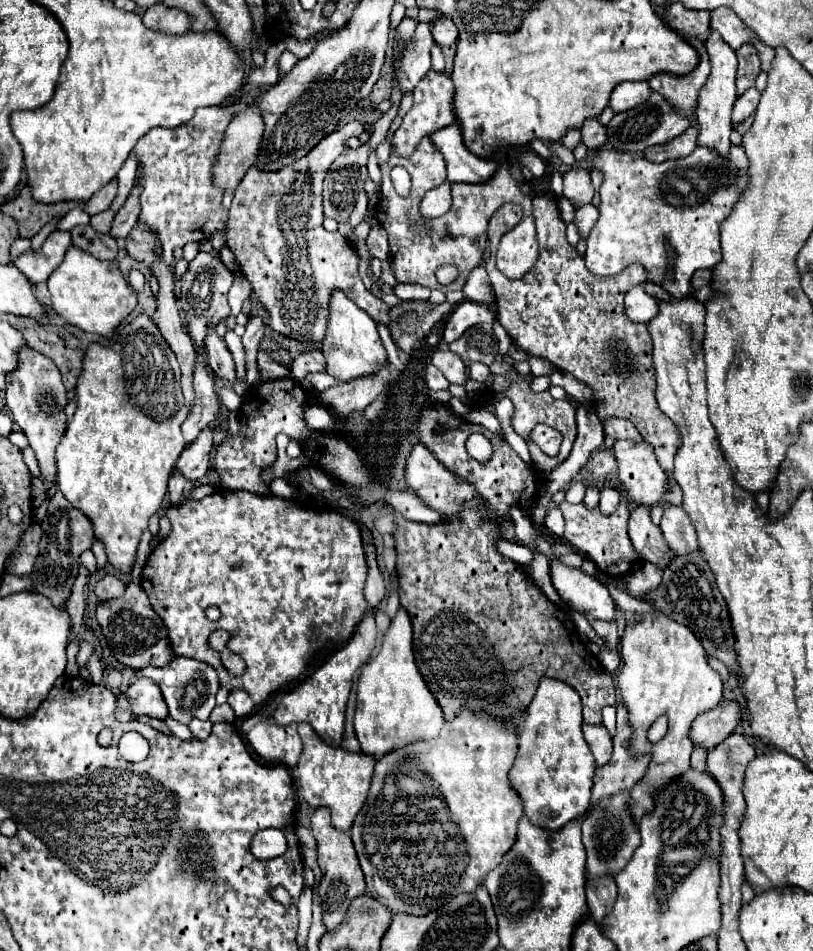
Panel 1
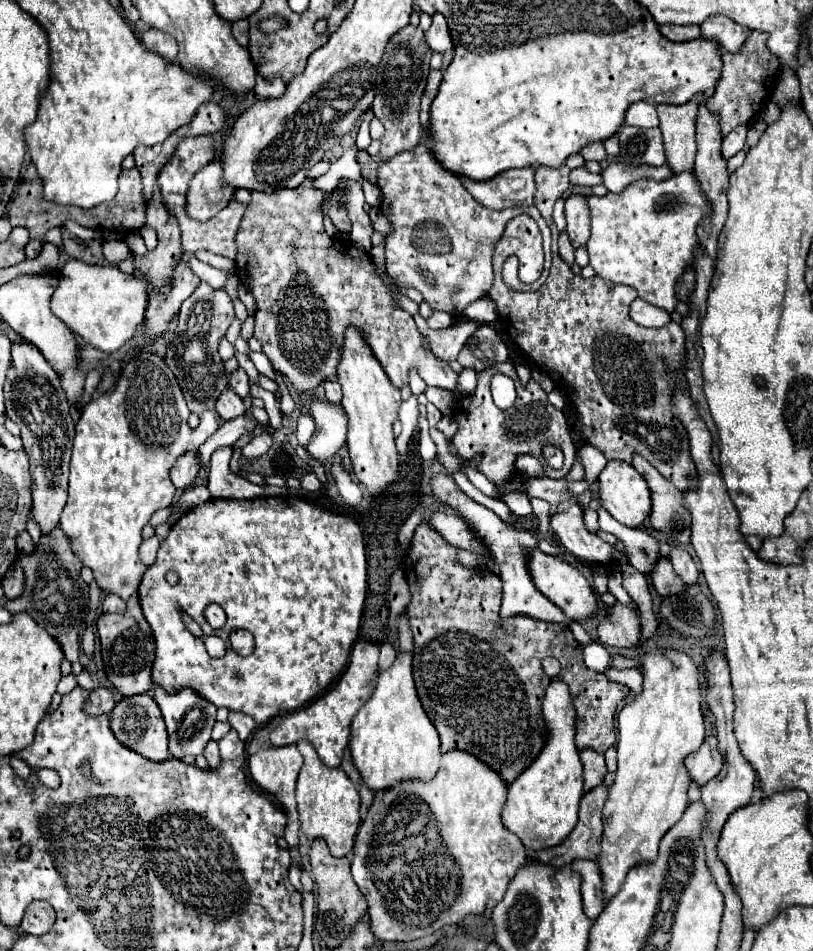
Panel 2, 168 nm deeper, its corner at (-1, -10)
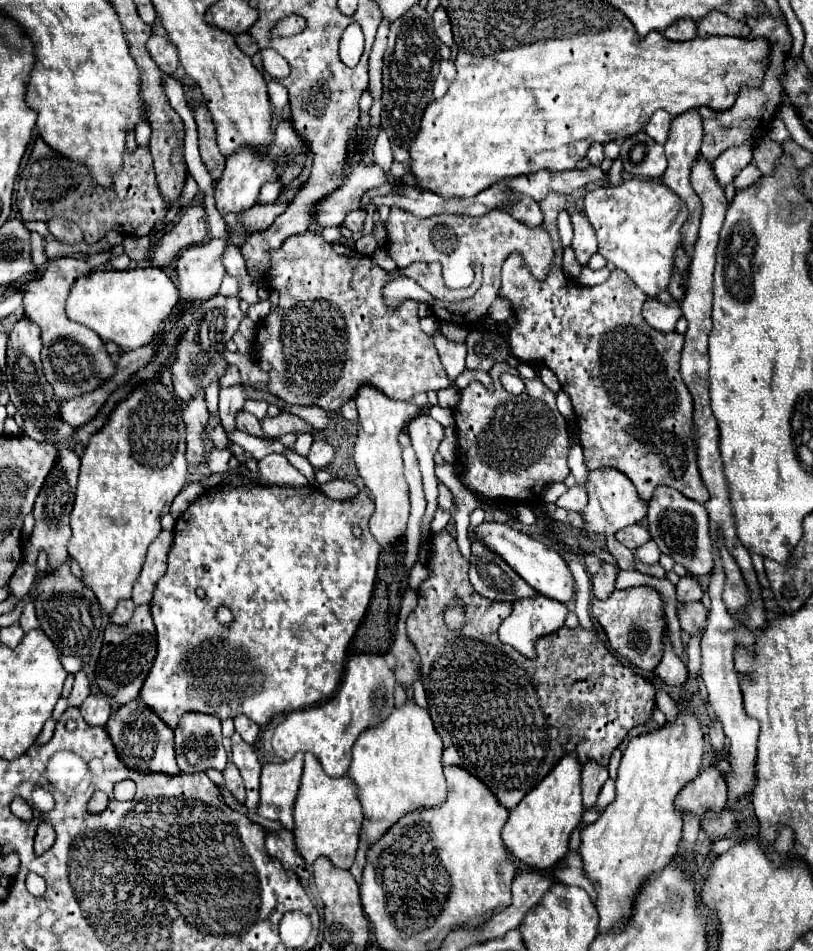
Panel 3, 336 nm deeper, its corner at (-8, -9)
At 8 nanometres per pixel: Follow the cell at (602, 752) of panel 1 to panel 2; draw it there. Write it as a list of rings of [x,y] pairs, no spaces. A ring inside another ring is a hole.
[[[587,748],[581,752],[581,762],[583,762],[583,788],[585,792],[589,792],[591,788],[599,786],[607,774],[605,758],[593,752],[591,748]]]

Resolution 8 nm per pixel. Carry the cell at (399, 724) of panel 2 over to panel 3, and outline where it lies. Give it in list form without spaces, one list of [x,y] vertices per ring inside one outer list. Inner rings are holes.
[[[408,697],[404,705],[394,707],[384,723],[378,727],[370,727],[362,731],[352,747],[352,765],[350,765],[350,779],[358,785],[358,797],[364,809],[364,823],[360,839],[366,839],[370,845],[388,831],[404,813],[410,813],[420,807],[434,807],[446,799],[446,779],[442,773],[442,739],[434,729],[434,723],[426,709],[422,709],[414,697]]]

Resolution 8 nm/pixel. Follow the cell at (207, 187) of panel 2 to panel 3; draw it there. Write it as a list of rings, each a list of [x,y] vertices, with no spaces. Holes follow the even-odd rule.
[[[200,201],[196,205],[186,207],[180,215],[178,225],[174,225],[168,233],[164,233],[160,243],[156,243],[150,249],[150,259],[154,261],[154,265],[166,267],[182,249],[202,243],[206,239],[204,223],[206,223],[206,209]]]

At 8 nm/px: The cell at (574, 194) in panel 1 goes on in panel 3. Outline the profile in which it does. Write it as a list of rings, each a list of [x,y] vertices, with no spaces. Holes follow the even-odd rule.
[[[580,211],[572,213],[572,227],[574,227],[572,249],[576,253],[576,259],[582,265],[586,265],[590,255],[596,253],[596,231],[592,231],[592,225],[588,223],[588,217]]]

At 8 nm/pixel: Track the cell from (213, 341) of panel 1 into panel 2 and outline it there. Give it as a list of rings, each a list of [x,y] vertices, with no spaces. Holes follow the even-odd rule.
[[[227,388],[227,392],[223,392],[217,400],[217,412],[223,420],[233,420],[237,416],[245,416],[247,408],[245,408],[243,400]]]

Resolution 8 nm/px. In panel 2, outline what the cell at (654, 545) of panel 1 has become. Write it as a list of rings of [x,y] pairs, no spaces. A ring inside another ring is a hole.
[[[659,558],[651,580],[653,580],[653,586],[655,586],[655,590],[659,592],[661,598],[677,596],[685,590],[685,584],[681,582],[679,576],[675,576],[675,572],[671,568],[671,562],[667,558]]]

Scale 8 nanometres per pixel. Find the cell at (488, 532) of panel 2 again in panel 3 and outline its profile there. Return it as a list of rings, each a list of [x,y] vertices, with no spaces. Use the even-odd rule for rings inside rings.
[[[536,595],[536,599],[518,599],[512,613],[502,621],[498,637],[502,643],[512,645],[522,655],[534,659],[534,641],[560,629],[566,621],[568,607],[560,601]]]

